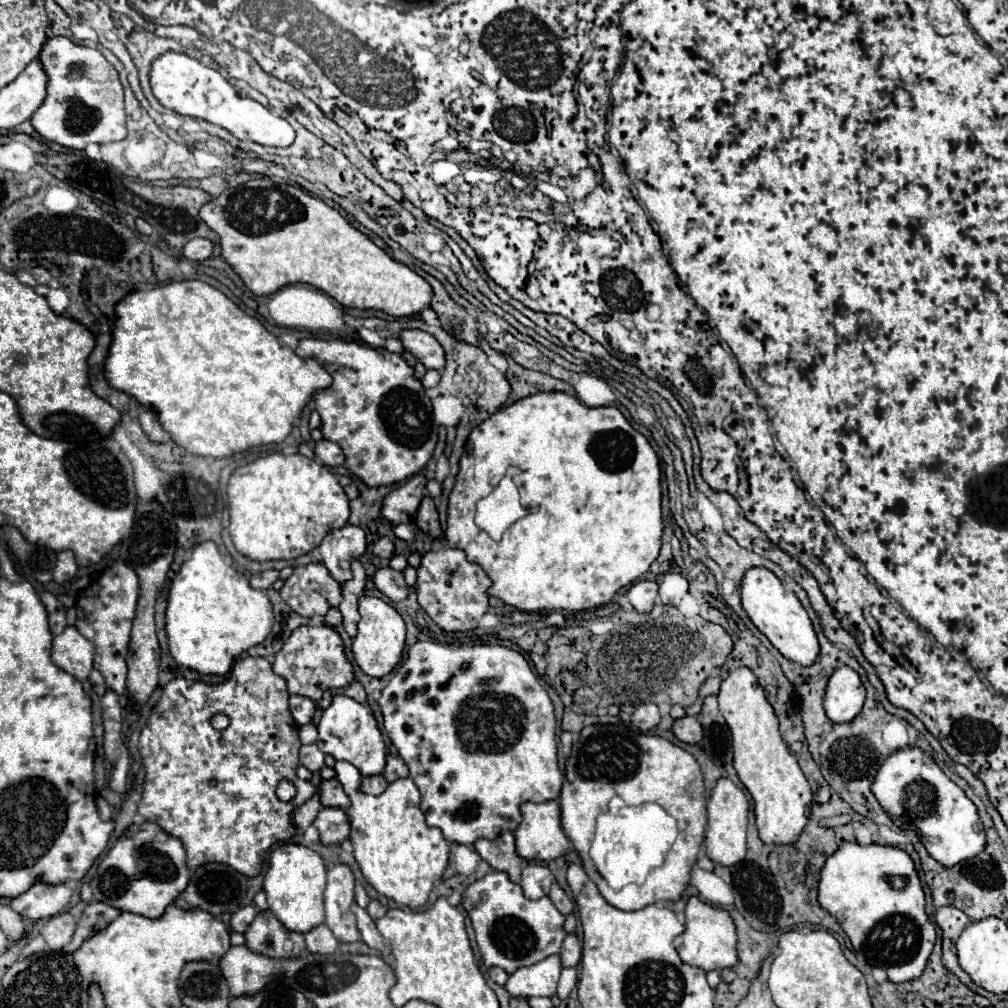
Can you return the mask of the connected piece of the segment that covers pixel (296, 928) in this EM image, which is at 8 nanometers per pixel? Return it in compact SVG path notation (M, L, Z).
M280 844L270 854L270 864L264 874L264 892L270 912L292 932L310 932L324 922L322 892L326 886L326 866L318 852L302 844Z

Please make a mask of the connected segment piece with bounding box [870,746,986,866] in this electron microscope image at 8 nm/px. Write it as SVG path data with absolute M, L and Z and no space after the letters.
M908 746L894 750L880 764L870 790L892 822L902 830L916 830L928 854L942 866L954 866L984 850L986 834L976 814L976 806L966 798L960 786L948 780L932 756L922 748Z

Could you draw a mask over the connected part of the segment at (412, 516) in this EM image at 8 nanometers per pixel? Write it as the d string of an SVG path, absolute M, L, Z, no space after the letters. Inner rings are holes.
M422 474L408 478L388 496L384 496L380 516L388 520L392 526L412 524L416 520L420 500L424 498L424 486L426 486L426 478Z

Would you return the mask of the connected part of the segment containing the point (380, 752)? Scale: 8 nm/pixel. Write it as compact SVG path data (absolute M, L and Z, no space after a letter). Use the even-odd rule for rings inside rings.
M334 694L332 704L322 712L318 722L318 748L336 760L354 764L362 776L382 774L386 764L386 744L378 730L376 718L366 704L360 704L344 694Z

